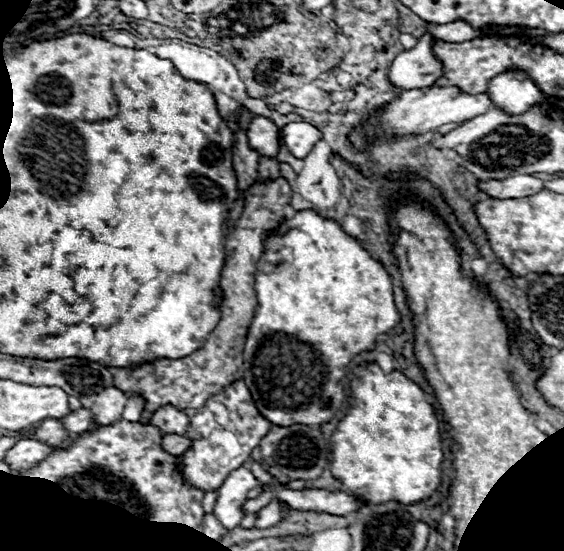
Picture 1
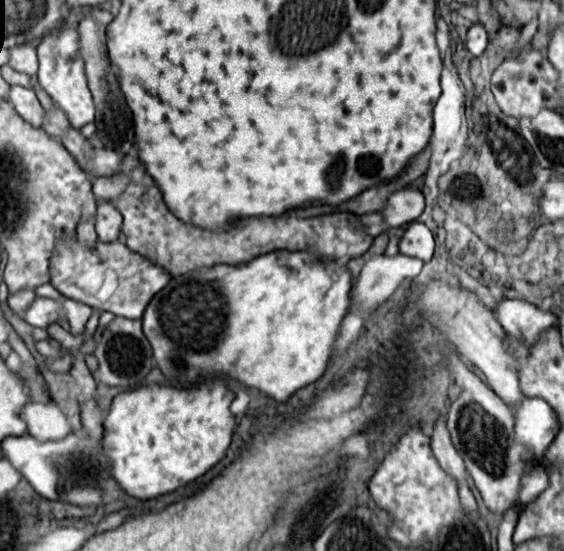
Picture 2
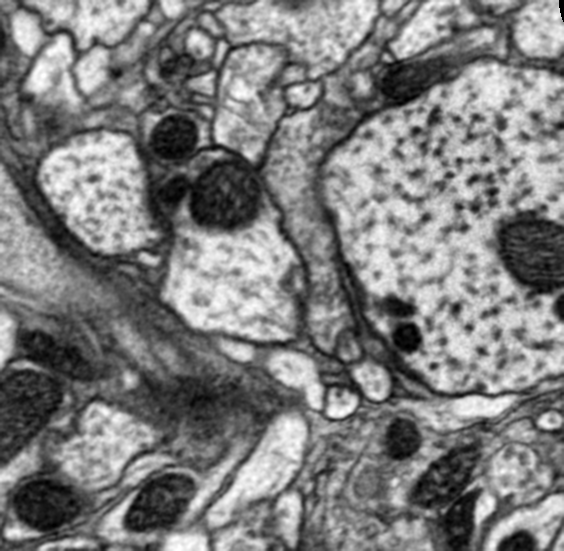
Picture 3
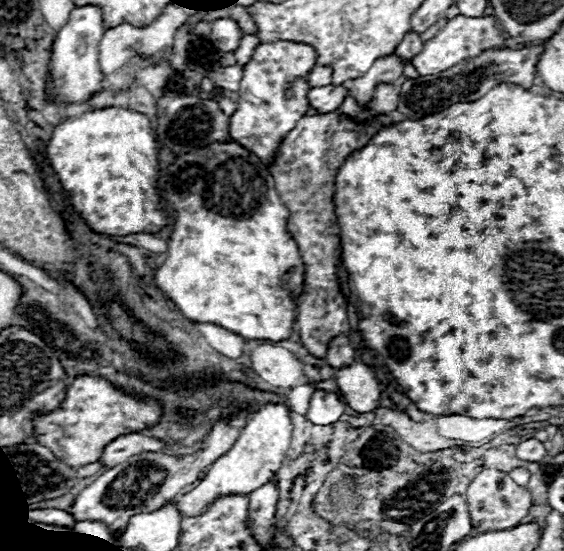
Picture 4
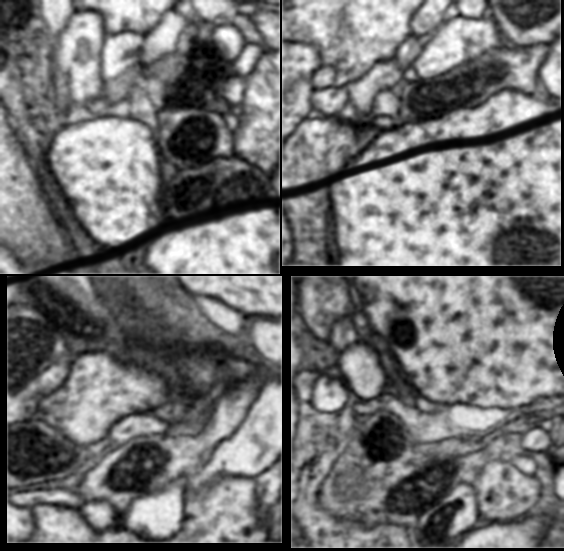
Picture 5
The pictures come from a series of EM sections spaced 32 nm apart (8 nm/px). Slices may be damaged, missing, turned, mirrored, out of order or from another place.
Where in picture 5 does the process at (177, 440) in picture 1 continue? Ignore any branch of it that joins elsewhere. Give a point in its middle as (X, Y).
(326, 77)

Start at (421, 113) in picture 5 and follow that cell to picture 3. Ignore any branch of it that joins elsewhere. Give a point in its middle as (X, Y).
(397, 82)

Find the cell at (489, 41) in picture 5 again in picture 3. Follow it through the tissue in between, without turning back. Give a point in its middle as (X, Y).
(437, 19)

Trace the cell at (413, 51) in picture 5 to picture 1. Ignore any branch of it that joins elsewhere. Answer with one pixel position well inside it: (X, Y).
(52, 431)

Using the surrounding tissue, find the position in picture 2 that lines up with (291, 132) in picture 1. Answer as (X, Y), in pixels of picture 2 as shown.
(418, 231)

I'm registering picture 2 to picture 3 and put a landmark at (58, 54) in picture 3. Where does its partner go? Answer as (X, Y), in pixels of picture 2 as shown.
(22, 453)

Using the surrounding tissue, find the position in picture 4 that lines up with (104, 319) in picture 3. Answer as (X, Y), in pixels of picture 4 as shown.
(100, 298)

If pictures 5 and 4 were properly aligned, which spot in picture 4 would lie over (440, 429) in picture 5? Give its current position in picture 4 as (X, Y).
(434, 440)

